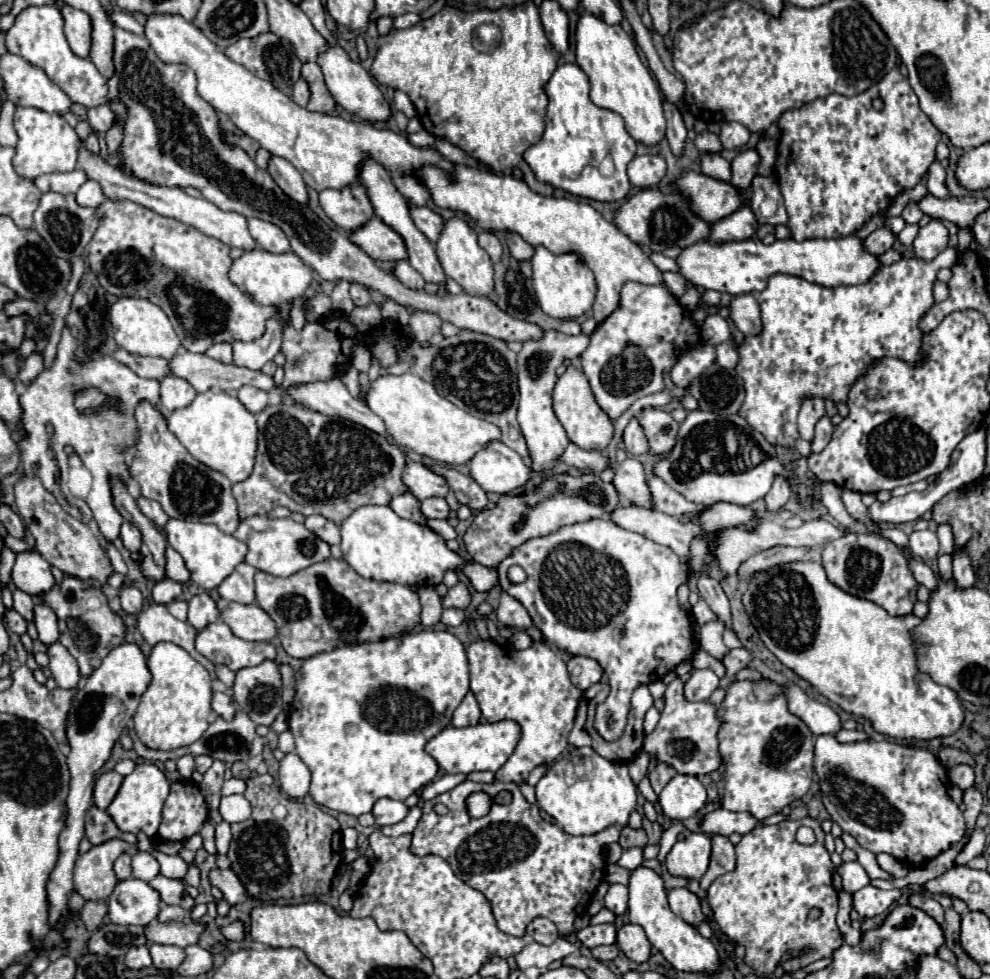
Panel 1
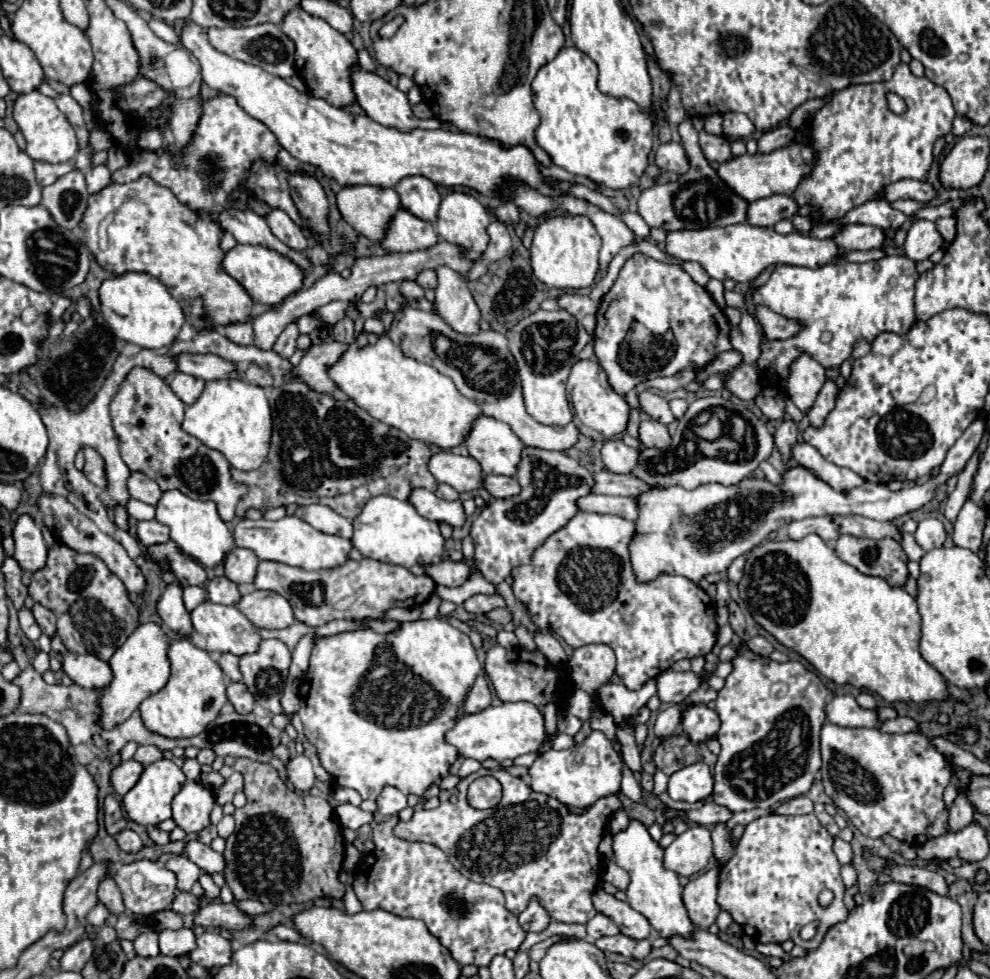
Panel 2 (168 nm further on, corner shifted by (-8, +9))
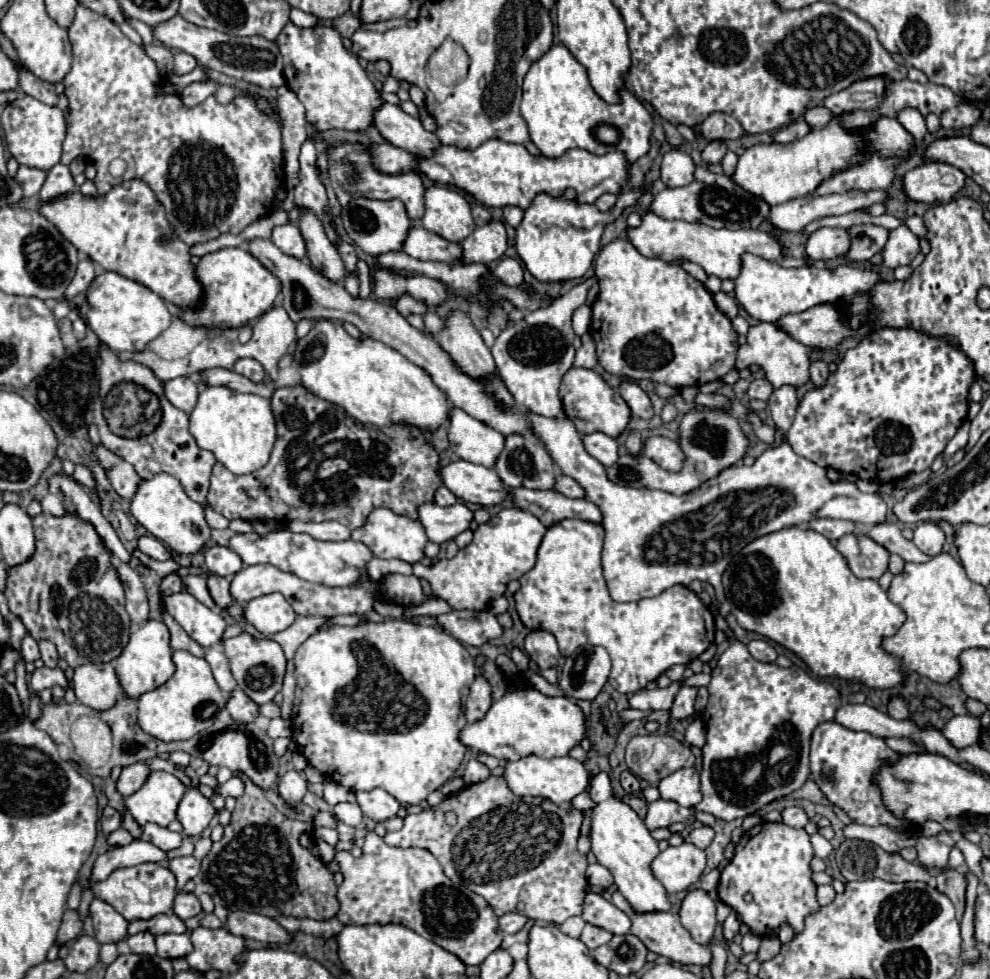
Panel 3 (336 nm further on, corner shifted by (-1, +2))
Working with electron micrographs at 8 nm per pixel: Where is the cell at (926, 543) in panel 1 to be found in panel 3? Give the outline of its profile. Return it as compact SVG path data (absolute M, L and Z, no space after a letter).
M921 522L921 524L917 524L917 528L913 532L915 532L913 544L921 552L925 552L927 556L937 556L941 552L941 546L945 542L945 534L937 524Z

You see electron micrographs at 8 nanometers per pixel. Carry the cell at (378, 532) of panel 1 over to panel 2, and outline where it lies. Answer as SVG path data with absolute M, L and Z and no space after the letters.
M390 495L372 497L362 513L354 519L352 545L368 559L412 567L416 563L440 563L444 559L444 537L438 523L424 519L408 501L394 499Z

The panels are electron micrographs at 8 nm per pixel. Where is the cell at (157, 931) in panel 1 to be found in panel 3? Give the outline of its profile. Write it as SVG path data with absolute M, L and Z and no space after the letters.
M229 912L225 930L235 936L259 942L289 942L289 932L283 930L273 918L255 912Z

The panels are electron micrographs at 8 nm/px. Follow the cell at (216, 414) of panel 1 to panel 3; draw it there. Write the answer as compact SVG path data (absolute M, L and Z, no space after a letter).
M225 386L205 388L199 394L197 406L189 414L189 432L199 448L213 452L233 474L251 474L263 468L277 438L269 400L257 394L241 394Z

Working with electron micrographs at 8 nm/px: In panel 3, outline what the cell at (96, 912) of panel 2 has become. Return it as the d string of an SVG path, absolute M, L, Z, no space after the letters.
M67 908L65 914L63 914L63 924L59 928L59 936L57 936L57 944L65 944L65 942L71 942L75 940L77 936L81 936L83 932L83 918L77 910L71 910Z

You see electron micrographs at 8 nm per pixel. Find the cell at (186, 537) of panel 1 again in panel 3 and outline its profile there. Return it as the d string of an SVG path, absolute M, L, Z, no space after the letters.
M159 474L151 480L143 480L131 500L131 512L149 534L159 538L167 548L177 554L197 554L211 540L211 528L205 520L203 506L193 502L183 492L179 480L169 474Z

